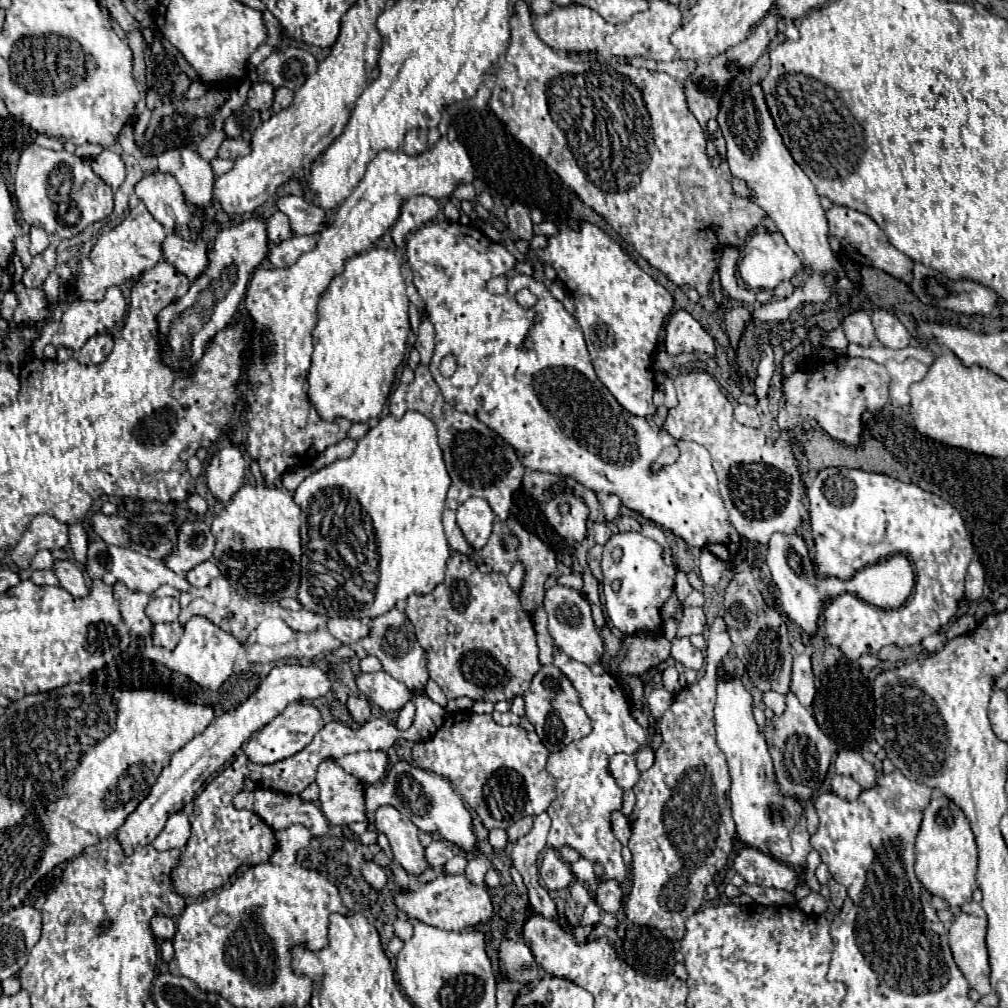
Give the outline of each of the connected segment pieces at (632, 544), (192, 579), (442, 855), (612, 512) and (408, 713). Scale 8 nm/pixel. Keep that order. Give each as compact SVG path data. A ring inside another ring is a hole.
M617 532L613 534L607 544L603 546L603 594L605 594L605 610L611 620L611 626L615 626L619 632L633 636L633 634L655 634L661 636L661 608L665 600L675 590L675 576L677 576L677 558L673 556L673 564L667 564L663 560L663 546L651 538L645 538L639 532ZM619 546L623 550L621 560L615 564L611 560L611 550ZM613 580L621 582L619 592L611 590Z
M207 560L207 562L195 566L193 570L187 572L189 584L191 584L193 588L205 588L205 586L209 586L209 582L211 582L213 578L219 578L219 576L221 576L221 574L219 574L217 566L215 566L211 560Z
M433 840L427 848L425 848L425 858L429 862L431 868L443 868L447 864L447 860L451 860L455 854L451 850L451 846L445 840Z
M611 494L611 496L607 496L607 498L605 498L605 502L603 502L603 512L605 512L607 522L611 522L611 520L615 520L615 518L617 518L619 506L621 506L621 500L619 500L615 494Z
M407 702L401 708L401 712L399 712L397 724L401 724L401 730L405 730L405 728L409 728L413 724L413 718L415 718L415 704L413 702Z

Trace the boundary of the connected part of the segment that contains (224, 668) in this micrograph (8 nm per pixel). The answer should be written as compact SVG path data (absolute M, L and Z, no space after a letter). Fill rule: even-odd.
M193 616L185 624L185 634L179 640L179 644L175 646L175 650L168 651L151 645L146 647L143 655L147 660L151 660L151 662L161 663L167 666L169 670L173 670L173 672L179 672L179 674L191 678L201 688L219 690L221 684L233 674L233 662L237 658L239 648L241 648L241 644L231 634L223 632L221 628L217 628L207 618Z

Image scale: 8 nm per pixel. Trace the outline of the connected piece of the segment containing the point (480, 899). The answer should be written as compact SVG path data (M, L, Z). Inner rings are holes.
M439 874L433 882L423 884L417 892L397 892L395 904L399 910L403 910L409 918L421 920L425 924L461 932L465 928L475 928L483 922L489 922L493 918L493 900L491 890L485 884L473 884L463 874Z

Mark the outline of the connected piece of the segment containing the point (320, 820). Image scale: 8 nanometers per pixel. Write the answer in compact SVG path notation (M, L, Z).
M257 786L255 790L243 788L241 792L235 794L233 806L237 810L251 810L251 812L255 812L259 818L263 818L275 830L287 828L291 824L303 824L311 832L311 836L315 836L315 838L323 838L329 832L329 822L325 820L325 816L321 814L321 810L313 802L301 800L299 796L293 796L293 794L275 792L275 790L267 790L267 788L261 788L261 786Z

